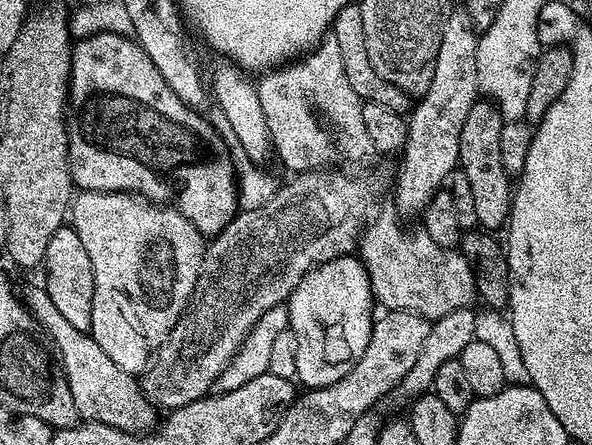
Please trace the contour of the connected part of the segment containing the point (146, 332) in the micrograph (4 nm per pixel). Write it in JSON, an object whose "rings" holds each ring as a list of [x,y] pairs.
{"rings":[[[80,191],[70,204],[70,226],[78,233],[86,254],[90,256],[90,265],[94,265],[94,301],[90,313],[91,337],[98,341],[98,349],[102,349],[102,353],[106,353],[106,357],[110,357],[114,365],[118,365],[123,371],[143,372],[152,356],[156,354],[156,350],[162,345],[162,341],[170,333],[170,329],[174,329],[179,323],[180,315],[188,306],[188,299],[194,293],[194,285],[198,281],[198,273],[204,260],[205,236],[194,229],[194,225],[186,221],[186,217],[182,217],[182,213],[177,211],[175,206],[149,203],[138,195],[125,195],[123,191]]]}

